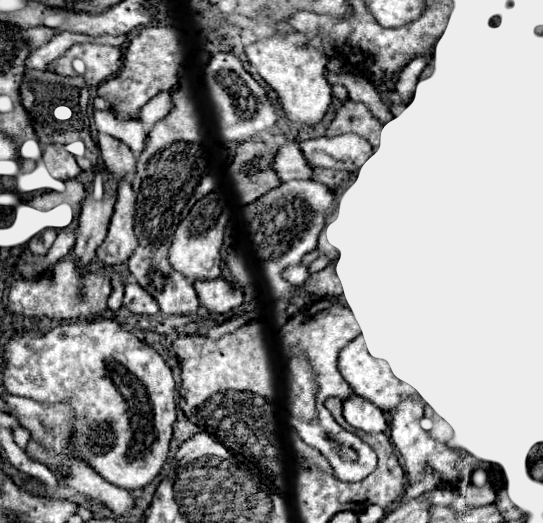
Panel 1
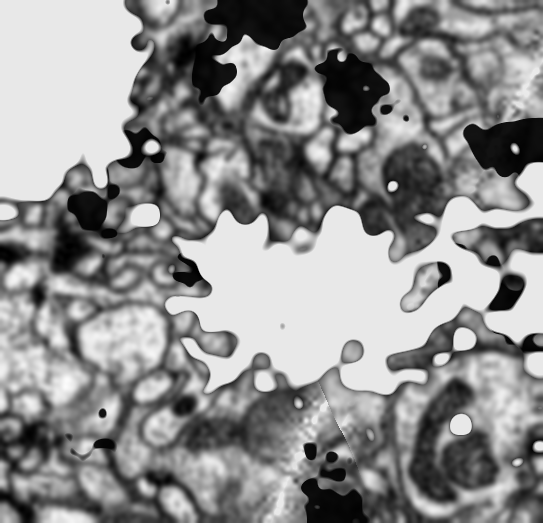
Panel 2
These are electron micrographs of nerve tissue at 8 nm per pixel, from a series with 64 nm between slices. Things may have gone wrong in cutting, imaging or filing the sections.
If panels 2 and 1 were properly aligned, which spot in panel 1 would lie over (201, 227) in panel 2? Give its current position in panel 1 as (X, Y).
(316, 256)

